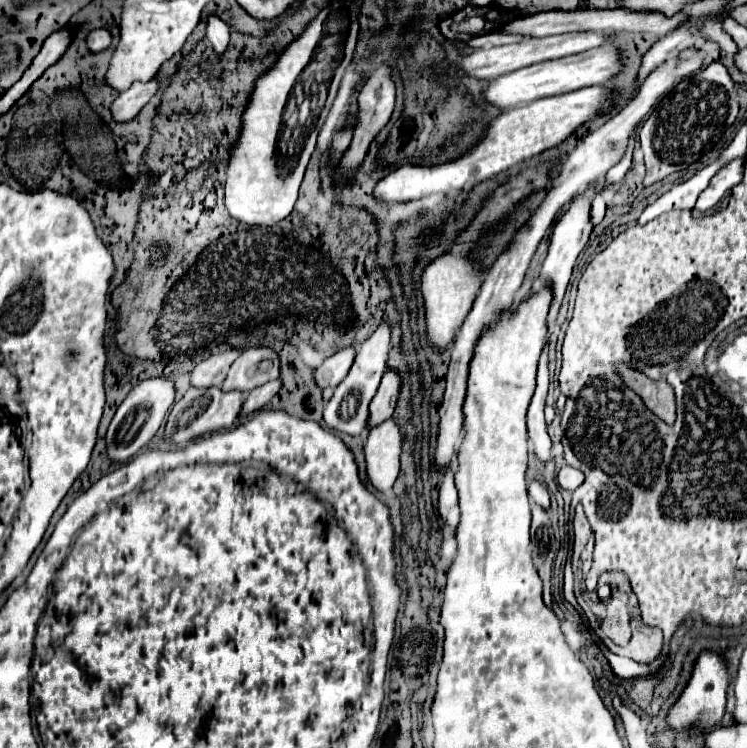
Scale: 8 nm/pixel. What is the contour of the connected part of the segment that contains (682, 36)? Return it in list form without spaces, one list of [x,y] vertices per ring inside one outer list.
[[[673,33],[673,37],[659,39],[643,55],[643,63],[641,63],[641,69],[639,69],[637,87],[643,85],[643,79],[649,75],[649,71],[653,71],[653,65],[661,65],[661,61],[667,61],[669,57],[677,57],[677,53],[681,53],[681,49],[685,49],[685,45],[695,45],[693,37],[689,37],[689,33]]]

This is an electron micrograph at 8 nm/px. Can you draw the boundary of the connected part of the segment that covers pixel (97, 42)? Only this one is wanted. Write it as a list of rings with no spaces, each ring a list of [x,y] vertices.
[[[95,29],[95,31],[91,31],[89,37],[87,37],[87,45],[89,45],[89,49],[91,49],[93,53],[99,53],[99,51],[109,49],[111,39],[113,39],[113,37],[111,37],[111,33],[109,33],[107,29]]]

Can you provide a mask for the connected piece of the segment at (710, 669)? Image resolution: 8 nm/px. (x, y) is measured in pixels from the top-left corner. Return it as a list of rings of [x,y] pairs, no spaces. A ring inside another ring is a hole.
[[[701,653],[701,657],[695,663],[693,675],[689,685],[685,687],[683,695],[679,697],[679,701],[675,703],[675,707],[669,711],[669,725],[671,727],[713,727],[717,725],[723,715],[725,715],[725,705],[727,705],[727,683],[729,683],[729,675],[727,675],[727,665],[725,659],[717,653]]]

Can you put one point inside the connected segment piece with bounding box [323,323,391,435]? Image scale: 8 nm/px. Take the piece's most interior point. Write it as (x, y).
(348, 411)

